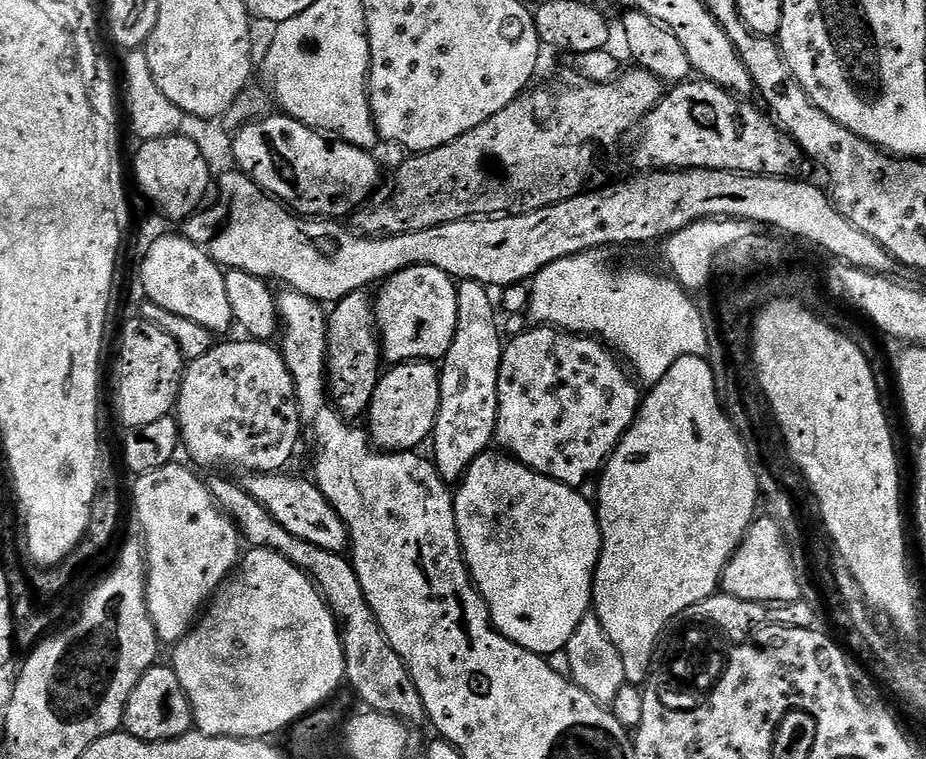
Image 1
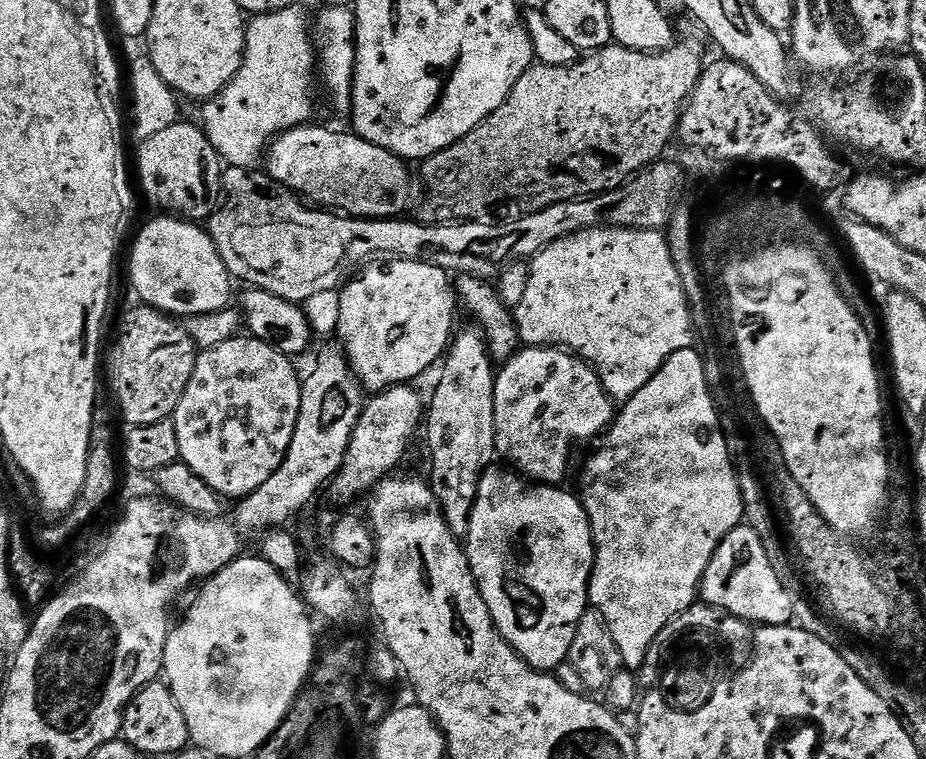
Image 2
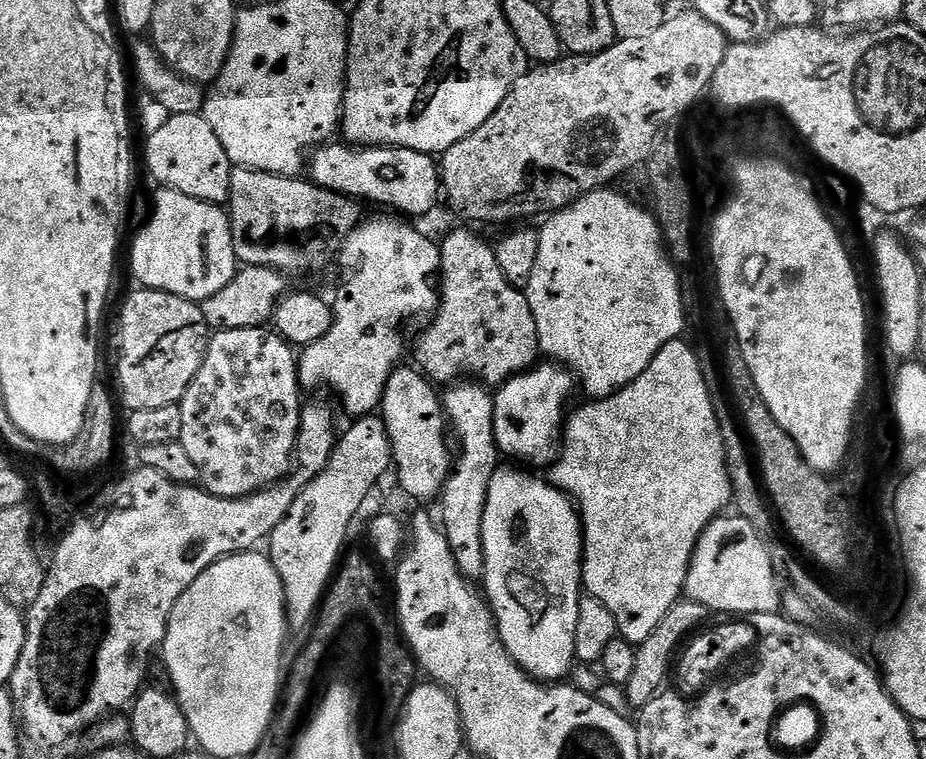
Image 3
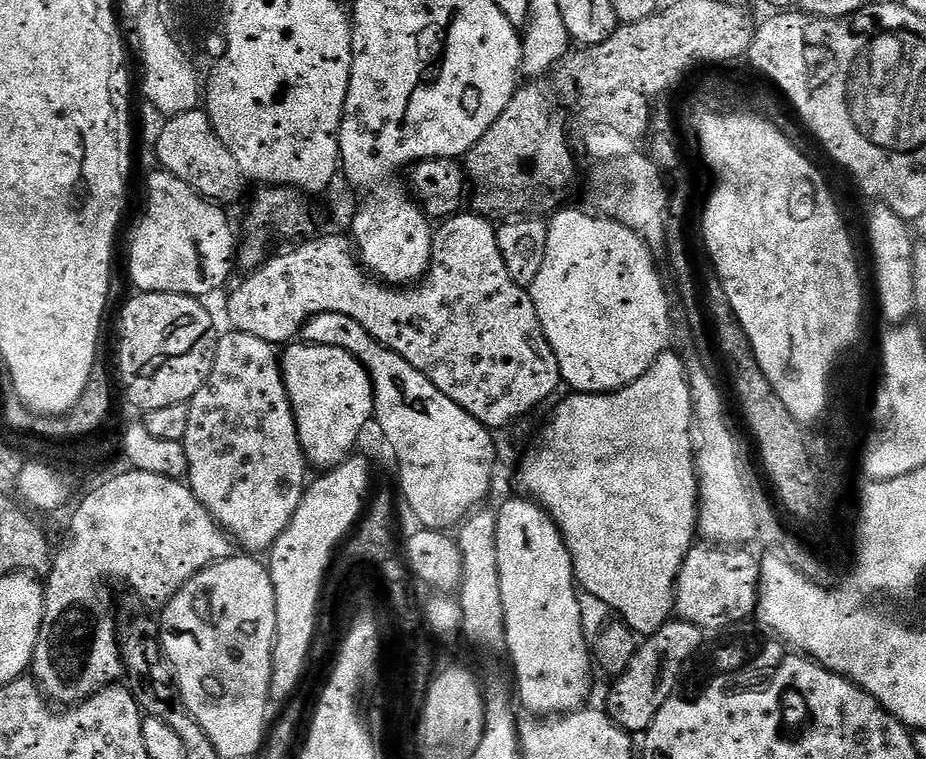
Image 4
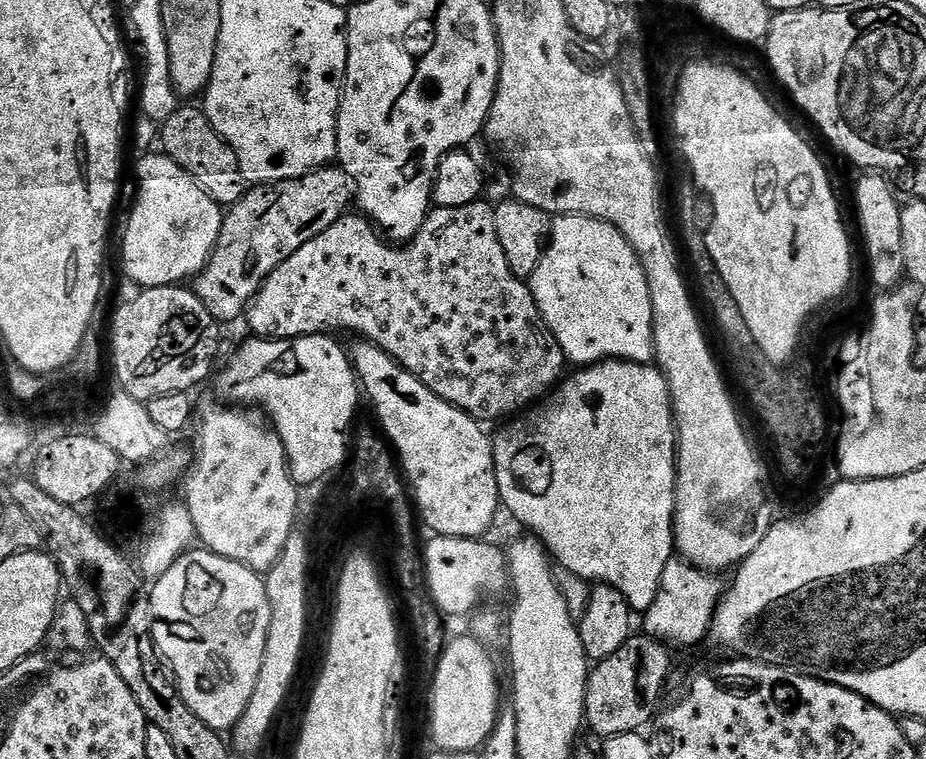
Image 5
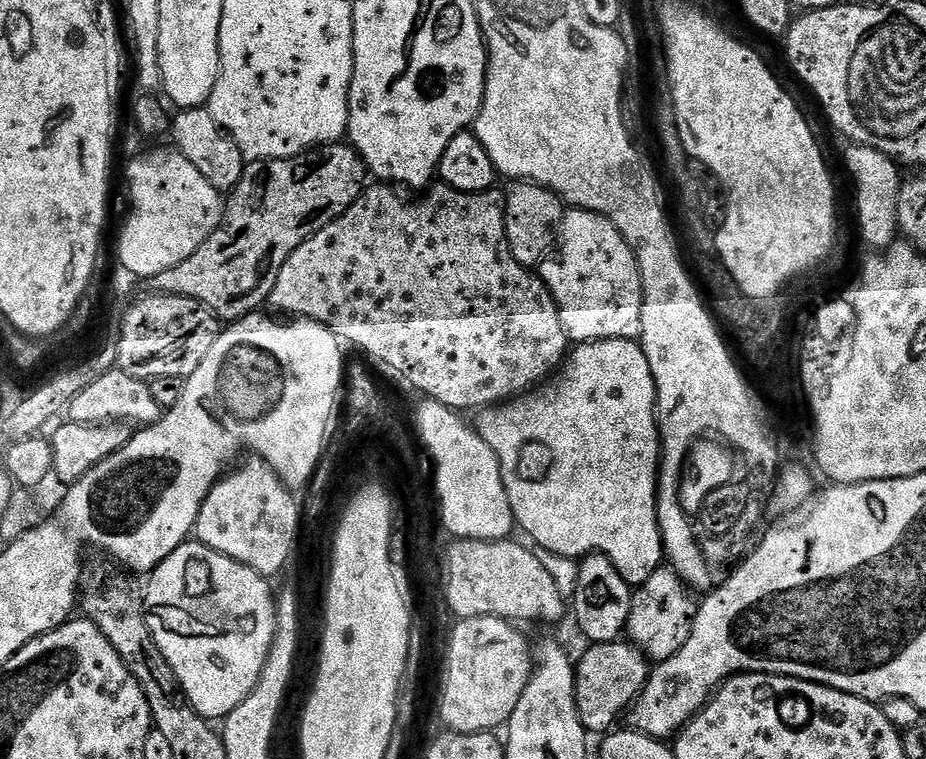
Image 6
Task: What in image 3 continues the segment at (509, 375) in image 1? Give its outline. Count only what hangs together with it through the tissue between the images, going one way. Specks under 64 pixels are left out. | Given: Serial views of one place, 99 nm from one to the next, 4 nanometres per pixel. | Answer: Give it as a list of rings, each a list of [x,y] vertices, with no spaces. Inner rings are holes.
[[[540,362],[535,368],[528,369],[521,376],[512,377],[495,389],[492,402],[494,434],[496,447],[505,457],[513,456],[521,460],[516,462],[533,469],[547,469],[556,463],[562,447],[562,429],[569,411],[572,384],[574,388],[574,377],[567,368],[552,362]]]

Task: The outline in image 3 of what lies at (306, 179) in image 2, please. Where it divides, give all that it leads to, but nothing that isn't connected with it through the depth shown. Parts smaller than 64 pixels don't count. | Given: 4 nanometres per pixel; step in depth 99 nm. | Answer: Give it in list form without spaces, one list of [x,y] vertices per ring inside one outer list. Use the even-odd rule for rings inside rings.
[[[325,143],[311,153],[310,179],[319,188],[350,196],[357,202],[373,200],[384,208],[393,208],[396,211],[393,213],[403,214],[405,217],[424,216],[436,203],[441,203],[440,165],[435,155],[413,148],[336,143]]]

